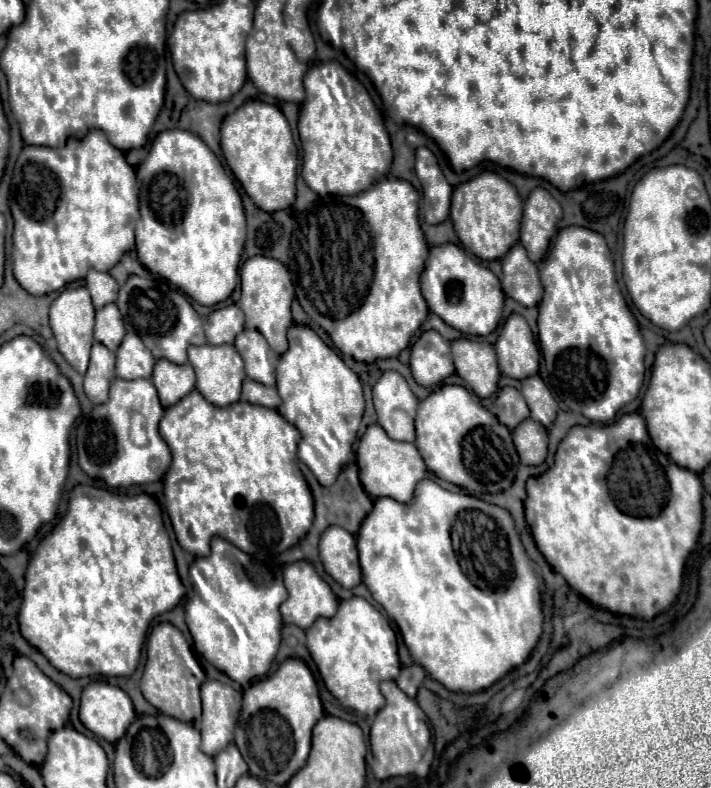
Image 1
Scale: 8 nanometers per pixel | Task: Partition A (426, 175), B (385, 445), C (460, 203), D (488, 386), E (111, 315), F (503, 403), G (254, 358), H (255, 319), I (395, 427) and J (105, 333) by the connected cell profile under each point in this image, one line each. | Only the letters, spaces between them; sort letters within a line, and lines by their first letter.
A
B
C
D
E J
F
G
H
I

